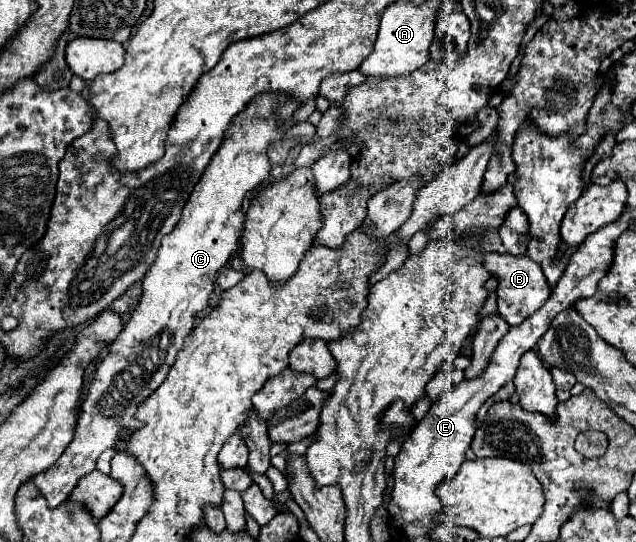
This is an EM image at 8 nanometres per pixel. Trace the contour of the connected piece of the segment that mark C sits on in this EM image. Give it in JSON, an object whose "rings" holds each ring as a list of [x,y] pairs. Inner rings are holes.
{"rings":[[[265,93],[255,97],[255,101],[235,117],[227,141],[223,141],[199,185],[195,185],[175,229],[163,237],[157,259],[145,273],[139,305],[131,313],[121,335],[109,345],[109,355],[99,361],[91,377],[73,441],[47,473],[33,477],[33,483],[47,499],[49,507],[57,507],[69,497],[77,481],[95,469],[97,457],[105,449],[121,443],[123,431],[139,429],[139,425],[143,425],[135,417],[137,407],[165,381],[175,363],[175,355],[191,335],[197,313],[207,307],[219,271],[239,247],[243,231],[241,203],[247,191],[257,189],[269,179],[271,163],[267,147],[275,141],[283,141],[285,131],[295,125],[293,119],[285,123],[285,129],[277,125],[277,105],[281,105],[277,95]]]}

